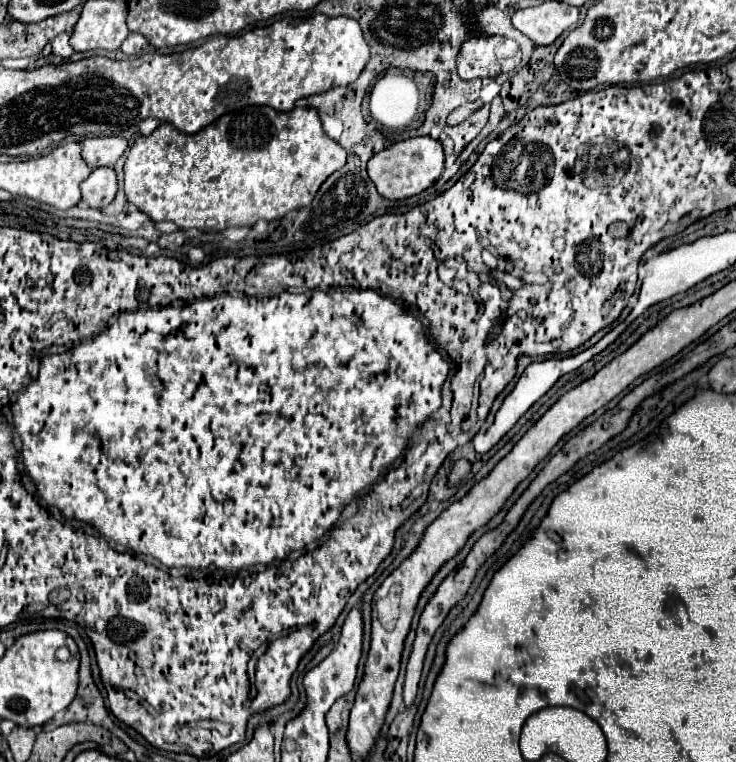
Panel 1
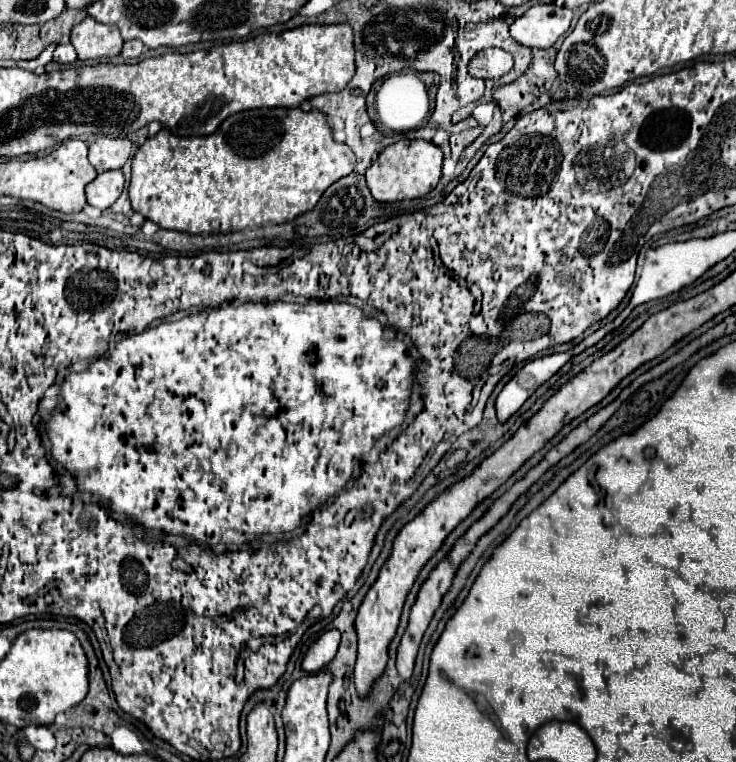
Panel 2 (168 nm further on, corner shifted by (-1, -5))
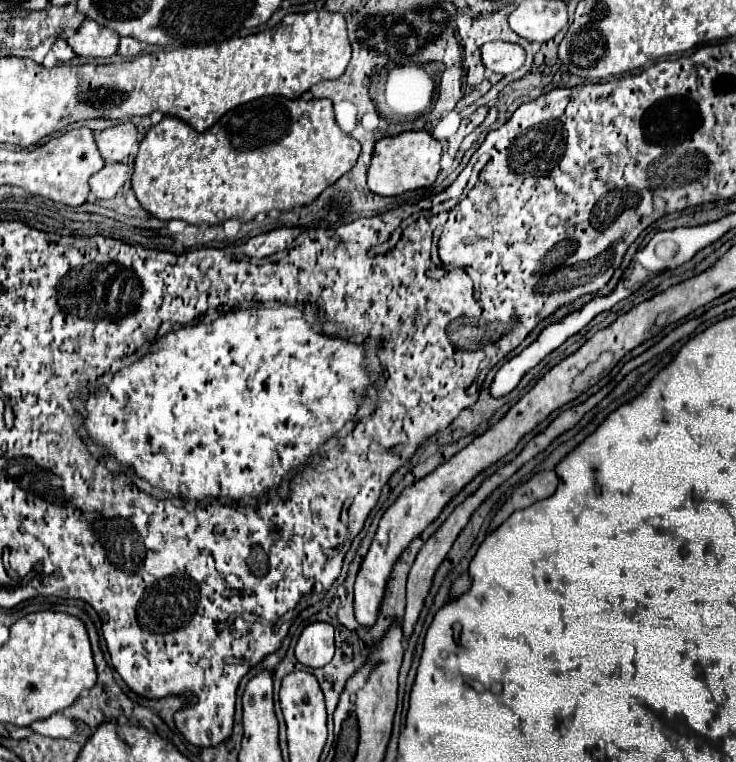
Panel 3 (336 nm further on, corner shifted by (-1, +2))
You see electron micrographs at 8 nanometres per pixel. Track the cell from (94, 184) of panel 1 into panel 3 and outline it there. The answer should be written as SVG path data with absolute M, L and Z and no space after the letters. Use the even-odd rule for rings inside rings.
M106 164L100 172L90 178L90 190L100 200L110 200L118 194L118 190L128 180L128 166L126 164Z

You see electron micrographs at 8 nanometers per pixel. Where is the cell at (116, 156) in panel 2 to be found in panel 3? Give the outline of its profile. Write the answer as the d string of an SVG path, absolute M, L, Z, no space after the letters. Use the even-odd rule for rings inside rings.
M130 122L98 132L96 146L104 162L124 162L130 156L132 146L136 144L136 134L138 132L134 124Z

